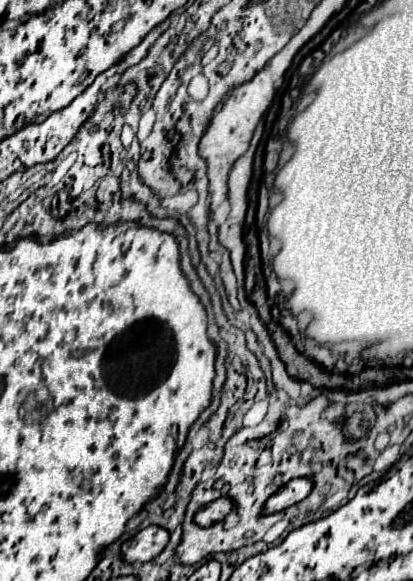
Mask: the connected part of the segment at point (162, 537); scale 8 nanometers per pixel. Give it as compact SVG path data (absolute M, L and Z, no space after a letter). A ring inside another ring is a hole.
M152 525L152 527L142 529L128 543L124 543L122 553L128 563L146 563L146 561L158 557L164 551L168 541L170 541L168 529Z

